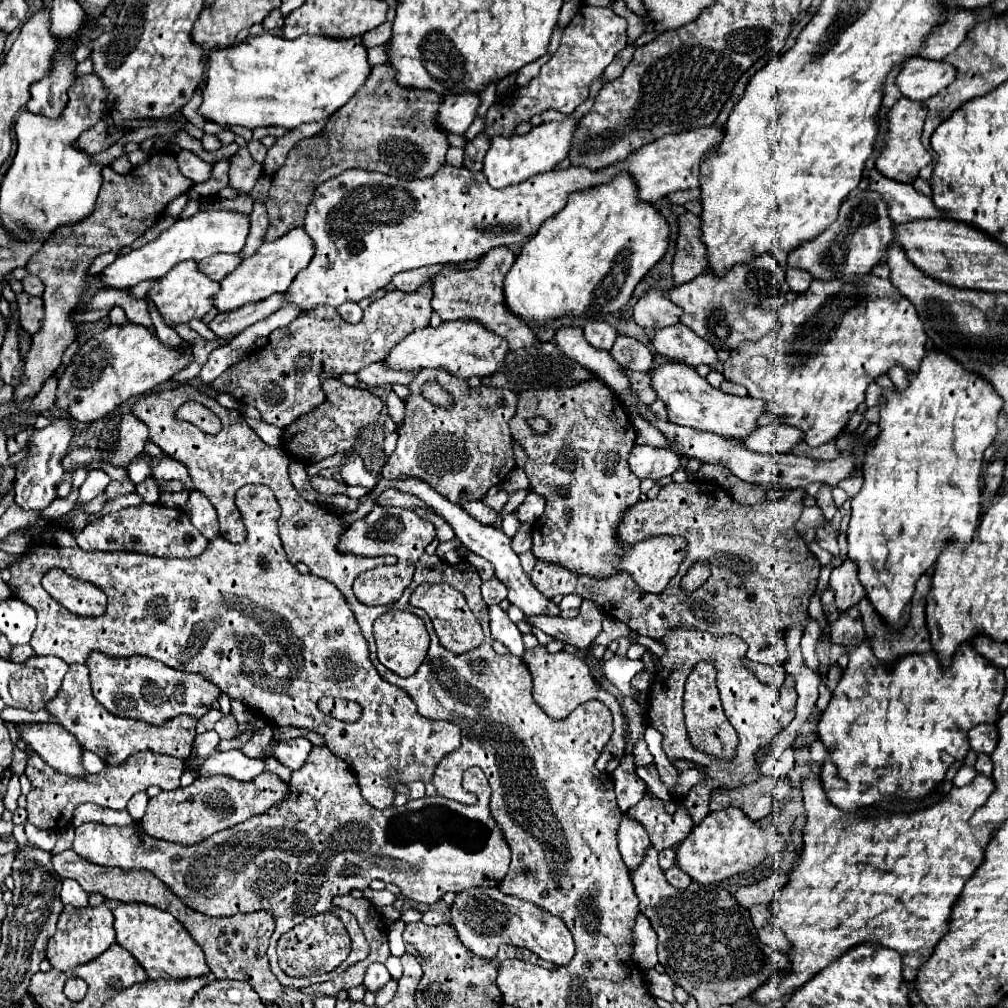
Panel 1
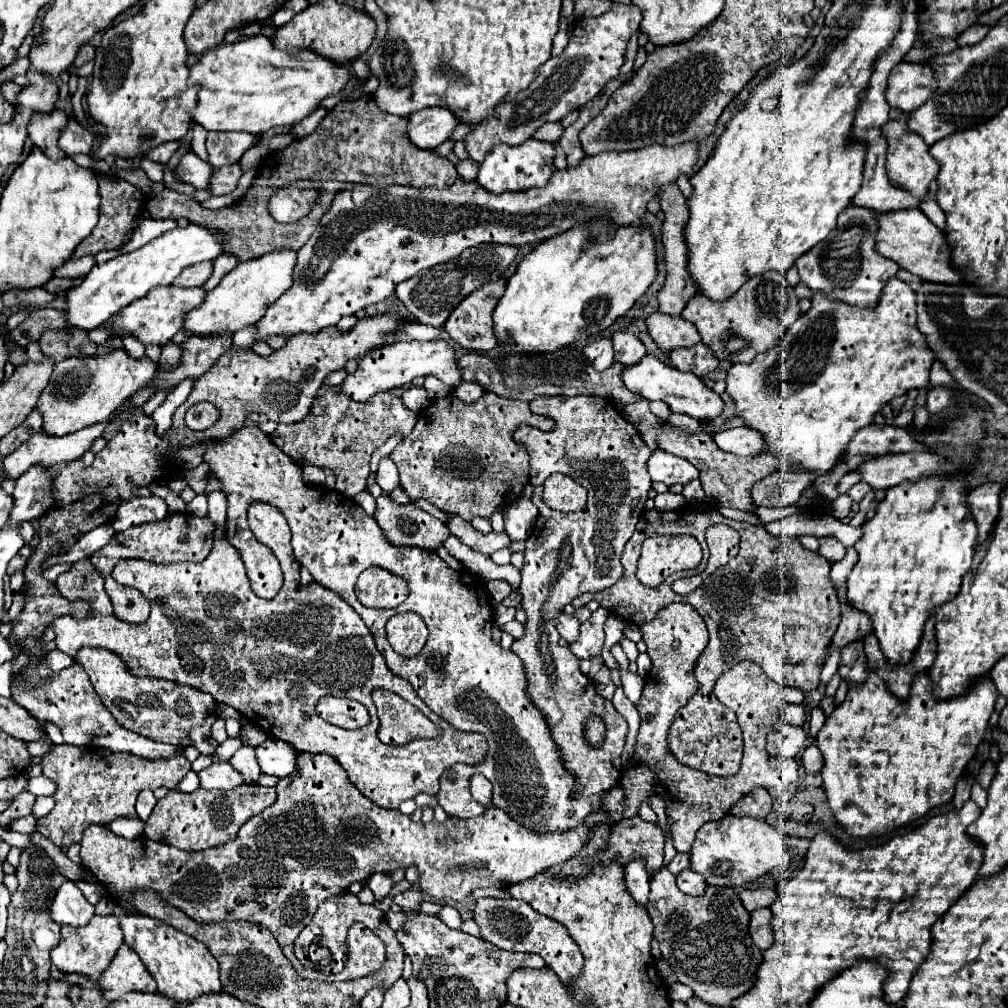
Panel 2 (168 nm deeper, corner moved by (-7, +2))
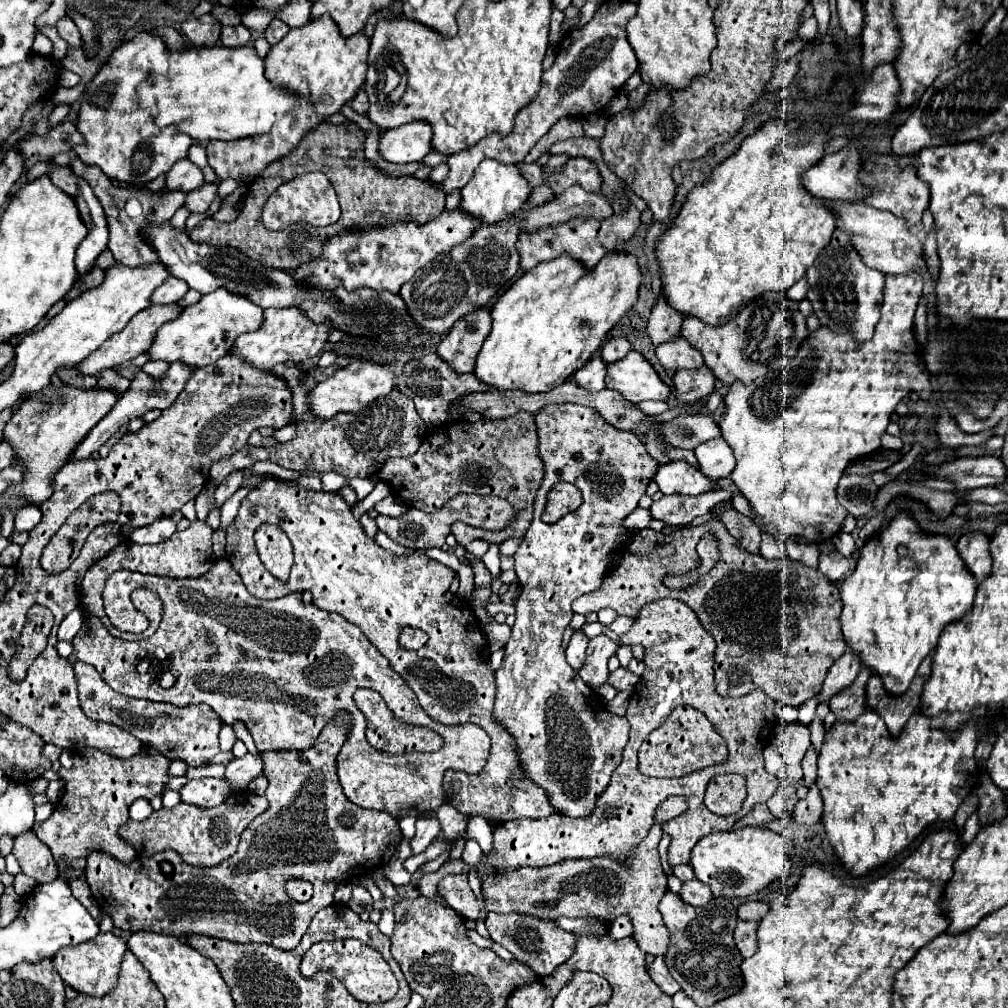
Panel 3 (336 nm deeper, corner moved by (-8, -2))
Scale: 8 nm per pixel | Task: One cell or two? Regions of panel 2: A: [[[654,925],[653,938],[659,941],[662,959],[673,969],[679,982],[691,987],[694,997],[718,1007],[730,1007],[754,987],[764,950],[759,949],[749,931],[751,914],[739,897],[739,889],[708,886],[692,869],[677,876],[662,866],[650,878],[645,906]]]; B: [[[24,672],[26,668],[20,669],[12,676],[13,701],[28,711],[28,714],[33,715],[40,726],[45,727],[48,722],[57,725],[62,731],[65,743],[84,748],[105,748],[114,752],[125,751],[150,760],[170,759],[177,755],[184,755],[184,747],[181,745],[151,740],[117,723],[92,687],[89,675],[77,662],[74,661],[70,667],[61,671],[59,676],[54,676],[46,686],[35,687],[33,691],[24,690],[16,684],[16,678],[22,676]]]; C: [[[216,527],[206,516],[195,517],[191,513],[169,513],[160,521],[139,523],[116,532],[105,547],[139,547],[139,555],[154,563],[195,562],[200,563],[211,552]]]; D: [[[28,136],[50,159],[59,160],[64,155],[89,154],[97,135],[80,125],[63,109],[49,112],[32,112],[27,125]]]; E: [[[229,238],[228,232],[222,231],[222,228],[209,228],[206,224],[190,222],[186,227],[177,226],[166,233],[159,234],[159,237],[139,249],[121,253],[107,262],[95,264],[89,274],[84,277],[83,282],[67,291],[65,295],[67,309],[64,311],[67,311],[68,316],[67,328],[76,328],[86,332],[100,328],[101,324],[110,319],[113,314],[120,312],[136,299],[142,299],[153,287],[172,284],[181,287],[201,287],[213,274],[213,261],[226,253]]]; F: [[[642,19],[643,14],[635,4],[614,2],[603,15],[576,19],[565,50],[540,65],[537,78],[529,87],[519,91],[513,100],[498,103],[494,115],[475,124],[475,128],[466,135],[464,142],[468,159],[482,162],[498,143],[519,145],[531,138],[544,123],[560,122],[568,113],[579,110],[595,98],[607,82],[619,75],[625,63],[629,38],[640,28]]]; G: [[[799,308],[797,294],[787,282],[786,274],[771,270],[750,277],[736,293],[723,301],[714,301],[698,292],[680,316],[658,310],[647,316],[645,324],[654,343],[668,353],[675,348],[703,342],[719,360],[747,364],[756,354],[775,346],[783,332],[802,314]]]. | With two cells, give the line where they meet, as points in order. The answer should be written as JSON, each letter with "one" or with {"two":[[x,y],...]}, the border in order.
{"A":{"two":[[676,876],[676,885],[687,894],[701,894],[707,885]]},"B":"one","C":"one","D":{"two":[[70,119],[57,142],[58,146],[66,153]]},"E":{"two":[[212,262],[206,260],[188,266],[173,283]]},"F":"one","G":{"two":[[679,316],[688,320],[695,327],[702,341]]}}

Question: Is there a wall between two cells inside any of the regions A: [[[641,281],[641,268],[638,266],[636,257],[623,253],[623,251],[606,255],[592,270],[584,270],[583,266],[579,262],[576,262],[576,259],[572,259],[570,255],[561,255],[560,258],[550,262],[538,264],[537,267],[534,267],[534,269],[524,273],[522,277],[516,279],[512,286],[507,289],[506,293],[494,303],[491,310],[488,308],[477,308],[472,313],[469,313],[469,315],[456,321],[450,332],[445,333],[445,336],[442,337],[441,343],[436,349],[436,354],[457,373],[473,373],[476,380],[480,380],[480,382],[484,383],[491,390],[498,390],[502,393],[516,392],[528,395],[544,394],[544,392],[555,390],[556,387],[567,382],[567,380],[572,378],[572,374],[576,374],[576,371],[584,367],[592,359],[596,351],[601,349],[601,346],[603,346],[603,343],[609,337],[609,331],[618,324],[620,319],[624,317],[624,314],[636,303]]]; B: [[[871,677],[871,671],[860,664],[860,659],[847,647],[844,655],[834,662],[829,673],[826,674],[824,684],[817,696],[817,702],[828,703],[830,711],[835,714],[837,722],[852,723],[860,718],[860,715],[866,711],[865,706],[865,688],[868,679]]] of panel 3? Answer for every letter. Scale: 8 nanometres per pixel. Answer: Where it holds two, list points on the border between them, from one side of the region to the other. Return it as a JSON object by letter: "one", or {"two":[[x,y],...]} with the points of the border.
{"A":{"two":[[491,310],[489,314],[490,329],[474,359],[473,372]]},"B":{"two":[[861,666],[851,685],[828,703]]}}

